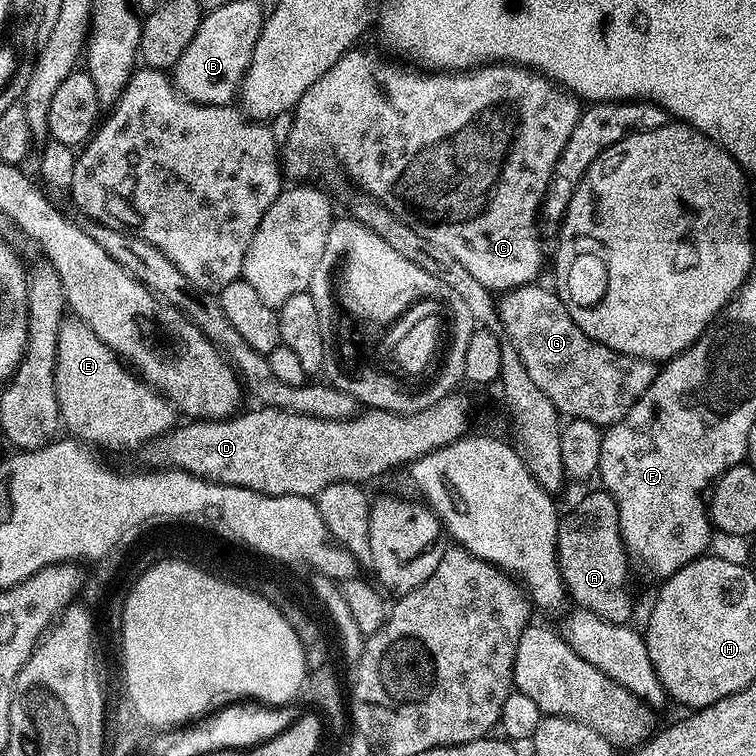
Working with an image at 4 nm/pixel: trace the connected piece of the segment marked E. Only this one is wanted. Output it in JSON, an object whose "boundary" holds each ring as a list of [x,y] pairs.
{"boundary":[[[75,318],[60,322],[56,343],[56,401],[63,427],[69,428],[75,439],[97,444],[92,445],[97,449],[136,448],[147,440],[164,437],[178,424],[178,413],[172,403],[141,380],[86,322]]]}

